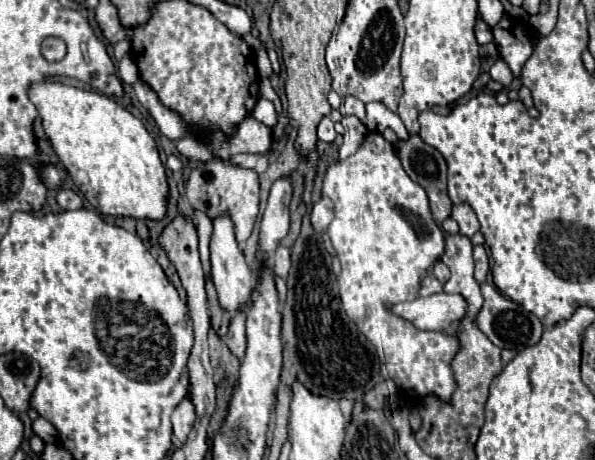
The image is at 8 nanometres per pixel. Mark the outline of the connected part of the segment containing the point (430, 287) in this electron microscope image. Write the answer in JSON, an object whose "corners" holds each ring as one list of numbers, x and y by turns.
{"corners":[[429,274,429,276,425,276,425,280,421,282,419,294,421,294,421,296,429,296,429,294,435,294,435,292,441,292,441,290,443,290,441,282,439,282,433,274]]}

